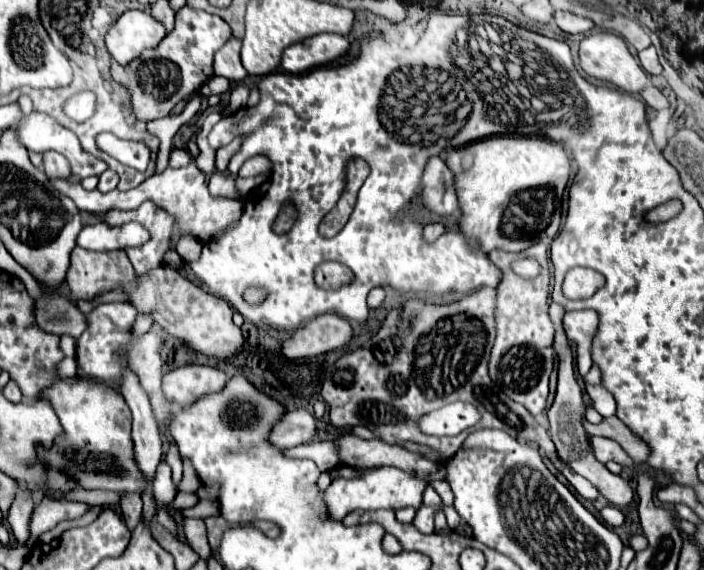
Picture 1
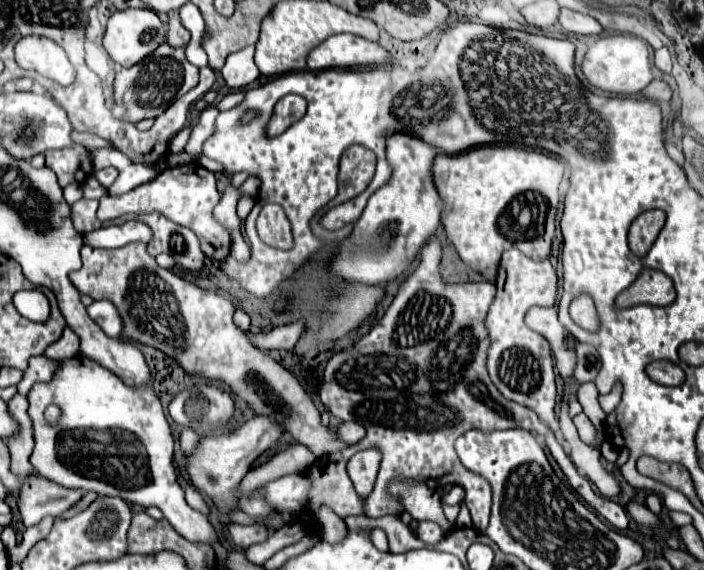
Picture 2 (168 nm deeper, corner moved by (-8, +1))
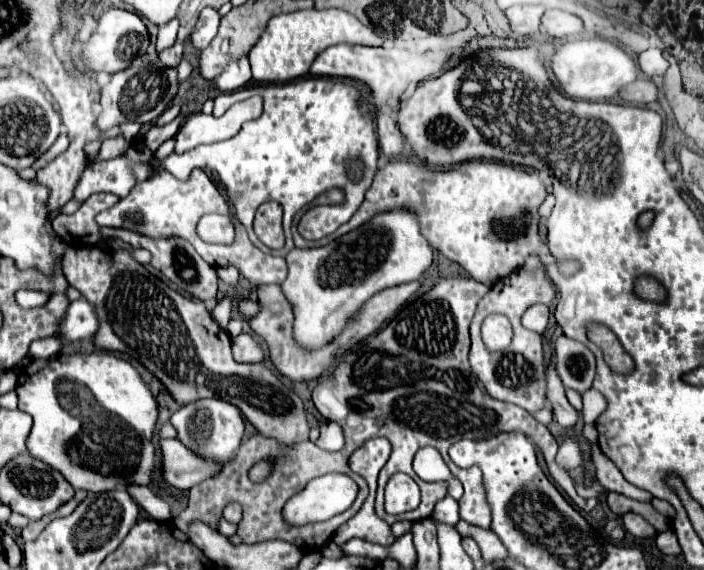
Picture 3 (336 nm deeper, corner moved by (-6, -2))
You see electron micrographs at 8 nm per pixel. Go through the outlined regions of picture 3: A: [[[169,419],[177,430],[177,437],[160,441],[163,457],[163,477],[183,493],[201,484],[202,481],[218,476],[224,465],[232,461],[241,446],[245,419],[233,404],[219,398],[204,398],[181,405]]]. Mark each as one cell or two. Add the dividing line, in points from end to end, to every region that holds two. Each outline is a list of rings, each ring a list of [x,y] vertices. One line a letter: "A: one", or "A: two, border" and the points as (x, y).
A: two, border (176, 437), (199, 455), (224, 464)

